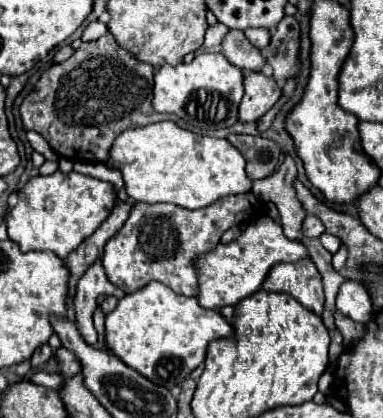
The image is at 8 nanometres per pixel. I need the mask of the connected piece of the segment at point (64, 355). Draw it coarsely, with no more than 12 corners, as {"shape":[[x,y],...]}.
{"shape":[[66,348],[56,352],[62,376],[80,372],[80,362]]}

